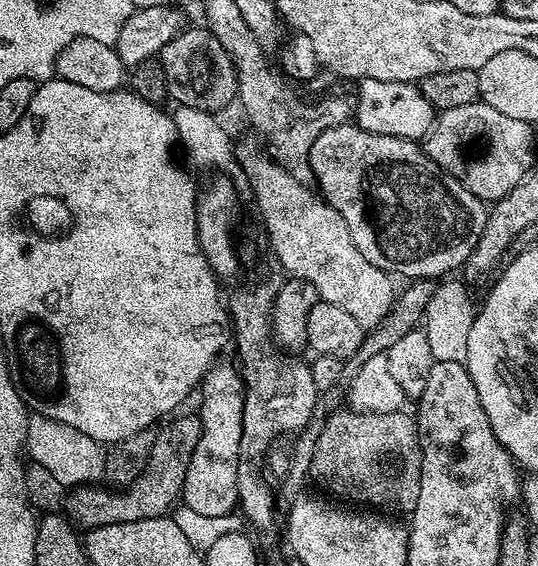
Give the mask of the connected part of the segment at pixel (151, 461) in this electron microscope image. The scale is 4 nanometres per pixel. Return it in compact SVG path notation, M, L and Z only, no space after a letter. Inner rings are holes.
M195 418L167 423L163 424L165 427L160 432L155 432L144 470L127 487L109 489L104 485L76 485L73 491L67 492L66 515L77 528L91 529L139 519L159 519L173 506L172 498L175 495L177 498L182 491L184 469L198 434L198 423Z

